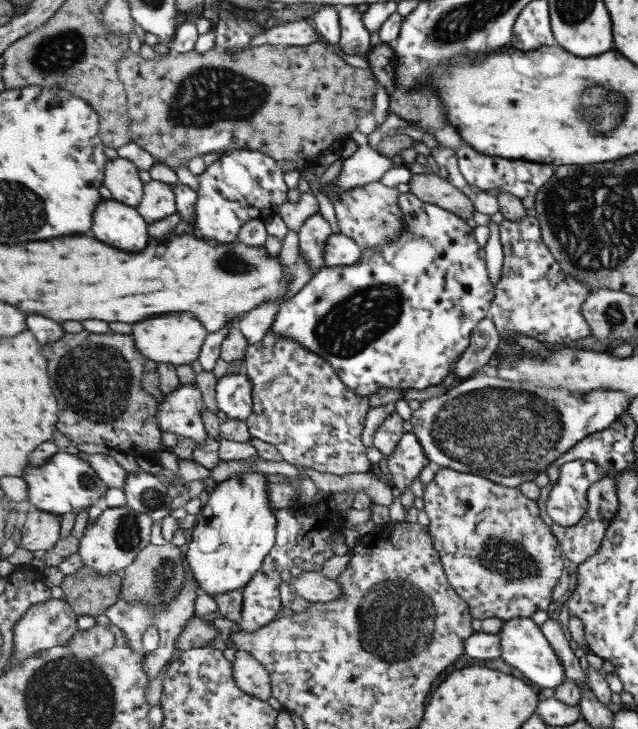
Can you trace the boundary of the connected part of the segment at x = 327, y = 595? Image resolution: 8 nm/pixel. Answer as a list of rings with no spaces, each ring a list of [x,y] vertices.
[[[319,571],[302,572],[298,577],[292,578],[290,586],[297,595],[313,603],[335,601],[344,593],[337,579],[327,578]]]

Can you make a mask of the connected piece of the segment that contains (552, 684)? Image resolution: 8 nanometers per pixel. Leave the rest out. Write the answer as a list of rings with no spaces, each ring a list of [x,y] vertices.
[[[513,618],[505,622],[505,626],[499,632],[501,637],[502,659],[518,669],[527,679],[541,688],[556,691],[565,684],[565,666],[560,656],[553,649],[551,643],[541,632],[541,626],[537,626],[531,618]]]

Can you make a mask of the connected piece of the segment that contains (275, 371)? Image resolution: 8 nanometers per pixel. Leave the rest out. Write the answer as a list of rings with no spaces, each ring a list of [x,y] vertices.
[[[271,329],[261,342],[247,347],[245,361],[245,373],[253,383],[252,400],[255,406],[253,414],[246,420],[253,437],[277,446],[286,462],[319,472],[343,476],[366,473],[375,468],[369,460],[368,448],[361,440],[365,418],[371,410],[369,398],[349,388],[328,359],[321,358],[296,339],[274,334]]]

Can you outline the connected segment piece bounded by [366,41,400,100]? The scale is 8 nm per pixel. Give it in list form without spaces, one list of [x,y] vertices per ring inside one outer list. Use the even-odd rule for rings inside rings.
[[[380,41],[380,43],[372,47],[366,57],[370,62],[370,68],[376,81],[385,87],[391,100],[391,96],[394,96],[396,90],[400,87],[397,72],[397,51],[390,44]]]

